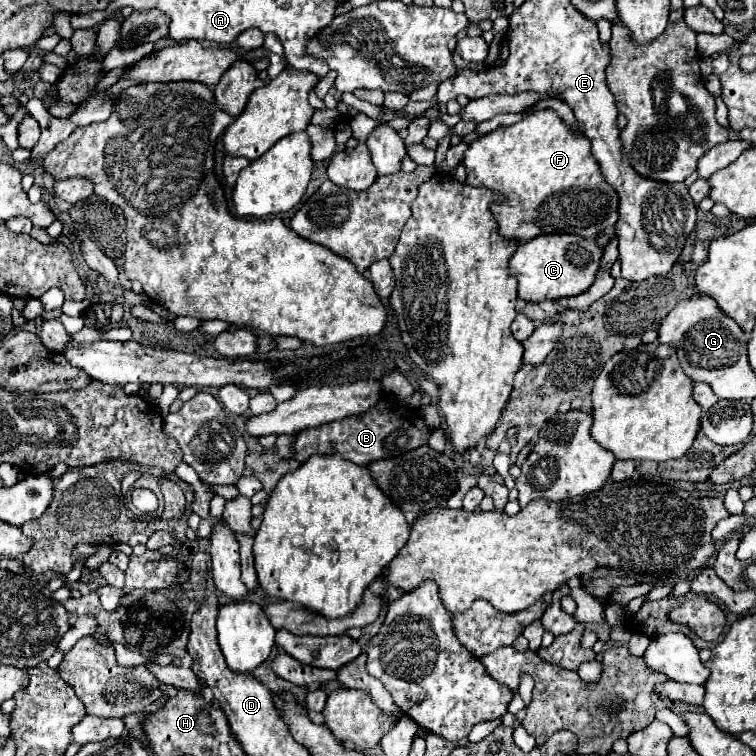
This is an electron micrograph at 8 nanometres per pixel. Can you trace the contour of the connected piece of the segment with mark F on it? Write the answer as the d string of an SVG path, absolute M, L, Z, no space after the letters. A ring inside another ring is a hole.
M545 109L527 115L523 121L495 129L475 139L465 151L463 165L467 169L467 181L471 187L485 187L503 197L501 203L491 203L491 211L499 223L499 231L507 239L525 243L537 235L549 233L573 233L585 239L593 239L597 233L611 229L617 223L617 193L603 179L597 161L591 155L591 143L585 135L573 135L569 127L557 117L557 113Z

